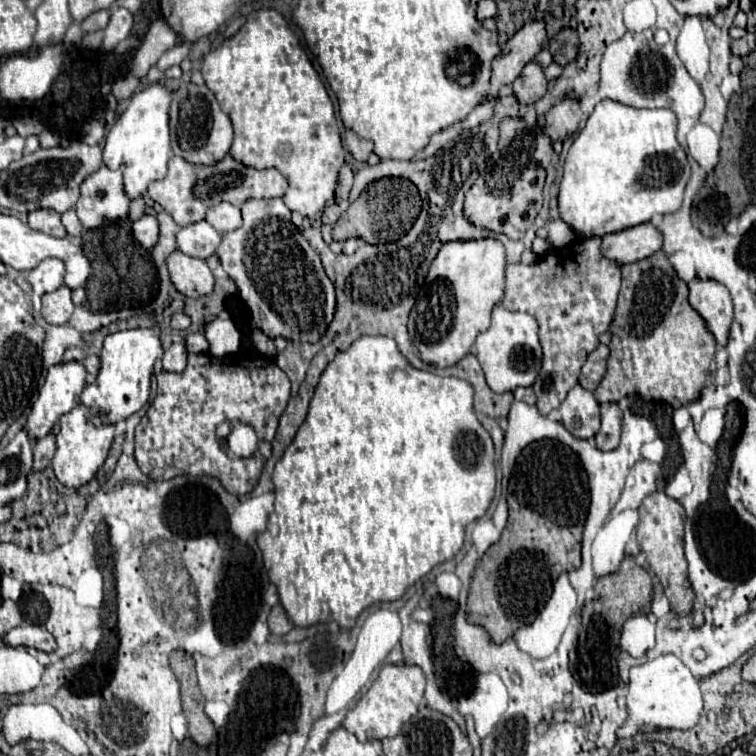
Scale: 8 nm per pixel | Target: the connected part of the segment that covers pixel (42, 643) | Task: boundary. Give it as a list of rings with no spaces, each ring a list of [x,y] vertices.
[[[43,625],[13,627],[5,635],[5,643],[9,643],[9,645],[27,645],[27,647],[41,649],[41,651],[47,651],[47,653],[51,653],[57,647],[53,635]]]

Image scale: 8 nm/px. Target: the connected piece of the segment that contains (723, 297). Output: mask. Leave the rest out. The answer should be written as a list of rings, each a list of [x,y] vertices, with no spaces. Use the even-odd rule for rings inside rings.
[[[713,279],[689,281],[689,303],[707,321],[719,345],[727,343],[733,323],[733,303],[725,285]]]

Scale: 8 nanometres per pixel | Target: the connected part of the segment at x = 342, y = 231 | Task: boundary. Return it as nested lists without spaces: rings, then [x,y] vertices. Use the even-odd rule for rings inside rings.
[[[385,177],[369,183],[365,191],[349,205],[349,209],[333,225],[333,239],[345,241],[349,237],[361,237],[373,245],[393,243],[413,227],[419,213],[421,213],[421,197],[417,187],[409,179]]]

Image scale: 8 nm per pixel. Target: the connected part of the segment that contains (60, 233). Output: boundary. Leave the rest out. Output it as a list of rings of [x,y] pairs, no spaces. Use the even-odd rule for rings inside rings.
[[[37,209],[37,211],[31,211],[29,213],[29,227],[35,229],[35,231],[41,231],[41,233],[47,233],[51,237],[65,237],[67,231],[59,219],[61,215],[51,211],[51,209]]]

